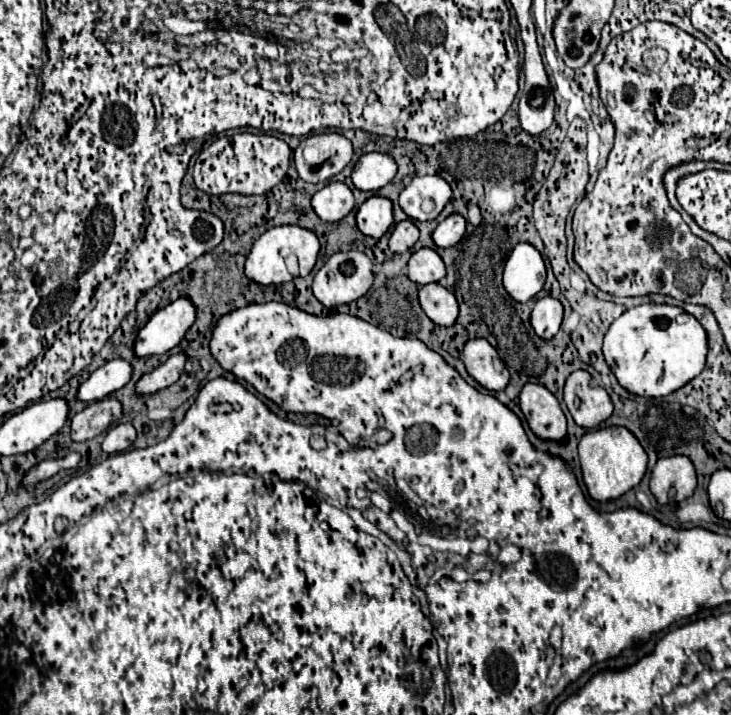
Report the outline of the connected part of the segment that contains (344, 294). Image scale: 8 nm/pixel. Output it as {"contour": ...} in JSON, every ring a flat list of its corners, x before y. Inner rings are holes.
{"contour":[[360,251,334,253,314,275,314,297,328,309,360,299,374,282,373,263]]}

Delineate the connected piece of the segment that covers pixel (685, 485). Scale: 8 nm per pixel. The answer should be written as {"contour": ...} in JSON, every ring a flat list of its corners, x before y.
{"contour":[[676,455,676,457,660,459,654,465,652,479,650,479,650,491,656,497,656,501,666,505,670,501,668,499,670,489,676,489,674,501,678,503,692,497,696,489,696,473,688,457]]}

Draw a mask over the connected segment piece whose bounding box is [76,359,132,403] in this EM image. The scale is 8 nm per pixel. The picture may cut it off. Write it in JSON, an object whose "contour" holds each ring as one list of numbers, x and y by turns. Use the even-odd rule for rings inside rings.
{"contour":[[112,359,96,369,76,391,76,399,82,403,100,401,114,391,122,389,132,375,132,367,124,359]]}

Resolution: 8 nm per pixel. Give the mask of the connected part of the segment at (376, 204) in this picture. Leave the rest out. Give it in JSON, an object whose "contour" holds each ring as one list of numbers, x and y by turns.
{"contour":[[374,195,370,199,366,199,358,213,356,213,356,223,358,229,366,235,366,237,374,237,380,239,392,225,392,203,386,197]]}

